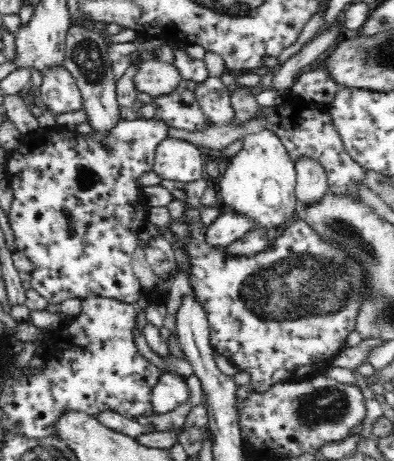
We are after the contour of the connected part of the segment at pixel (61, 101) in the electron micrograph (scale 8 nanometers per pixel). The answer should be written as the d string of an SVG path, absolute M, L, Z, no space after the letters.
M64 63L46 69L40 85L40 101L52 114L68 113L83 108L81 91Z

